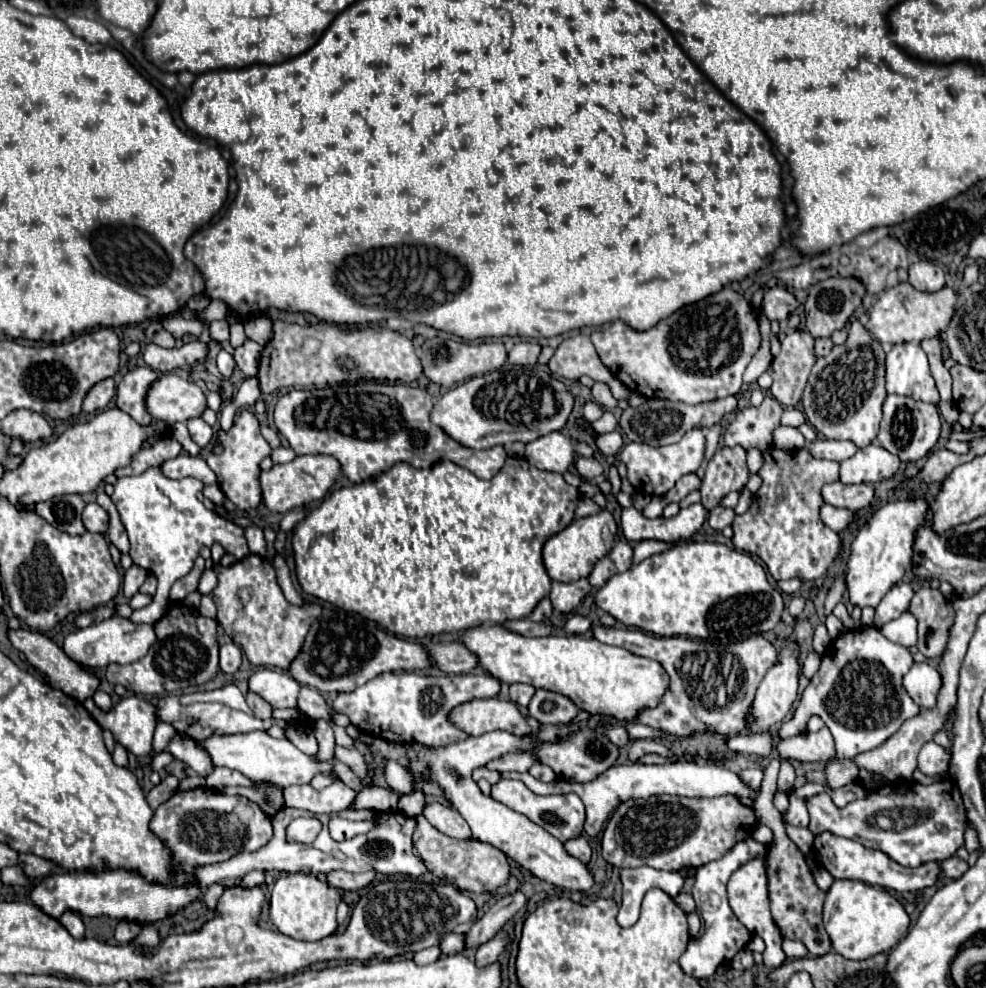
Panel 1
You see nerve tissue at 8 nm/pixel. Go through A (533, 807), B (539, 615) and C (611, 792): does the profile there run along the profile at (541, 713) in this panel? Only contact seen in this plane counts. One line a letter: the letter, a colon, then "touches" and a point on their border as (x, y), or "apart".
A: apart
B: apart
C: apart

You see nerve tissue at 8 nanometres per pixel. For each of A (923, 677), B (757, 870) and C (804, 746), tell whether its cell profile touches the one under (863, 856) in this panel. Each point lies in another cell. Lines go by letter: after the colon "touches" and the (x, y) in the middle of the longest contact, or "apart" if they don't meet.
A: apart
B: apart
C: apart

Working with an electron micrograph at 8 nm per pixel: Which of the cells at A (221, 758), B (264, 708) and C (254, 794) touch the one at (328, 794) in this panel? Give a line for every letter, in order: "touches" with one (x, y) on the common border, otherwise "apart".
A: touches (296, 784)
B: apart
C: touches (282, 797)

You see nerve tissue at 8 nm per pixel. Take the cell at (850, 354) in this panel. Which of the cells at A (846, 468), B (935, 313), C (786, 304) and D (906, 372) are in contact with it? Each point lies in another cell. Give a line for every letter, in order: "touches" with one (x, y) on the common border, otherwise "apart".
A: touches (867, 445)
B: touches (871, 335)
C: apart
D: touches (885, 371)

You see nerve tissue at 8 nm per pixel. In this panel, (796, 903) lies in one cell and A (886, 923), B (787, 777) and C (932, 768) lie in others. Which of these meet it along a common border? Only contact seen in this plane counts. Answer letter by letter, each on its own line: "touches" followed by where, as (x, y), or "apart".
A: touches (824, 924)
B: touches (778, 773)
C: apart

